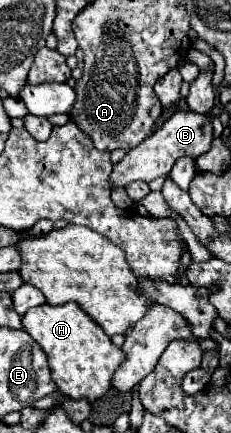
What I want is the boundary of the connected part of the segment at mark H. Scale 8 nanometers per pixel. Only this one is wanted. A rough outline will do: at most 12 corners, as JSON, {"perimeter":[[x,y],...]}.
{"perimeter":[[78,303],[40,305],[22,325],[52,381],[92,403],[124,359]]}

